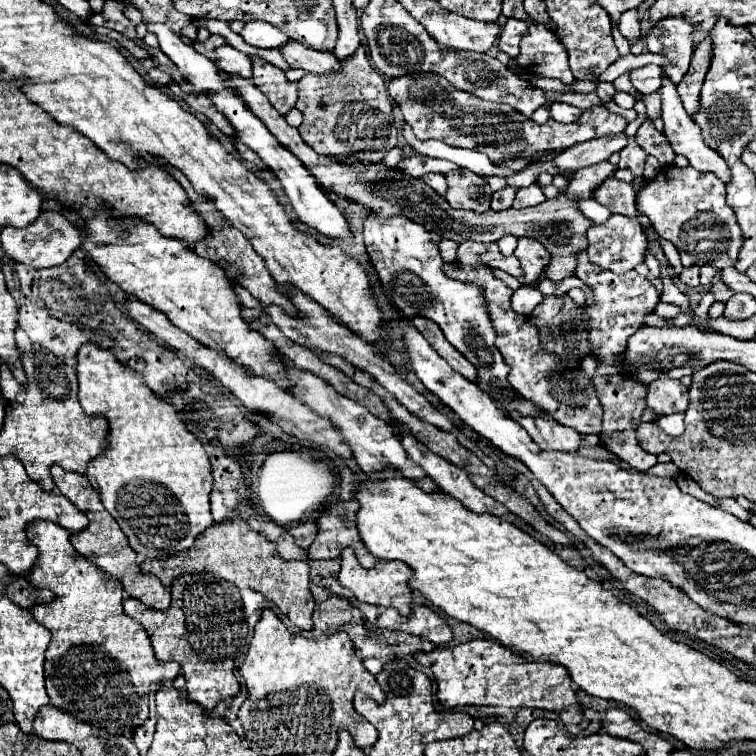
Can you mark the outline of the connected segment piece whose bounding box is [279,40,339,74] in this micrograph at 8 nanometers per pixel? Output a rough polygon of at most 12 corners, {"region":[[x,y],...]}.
{"region":[[295,40],[279,46],[291,68],[315,74],[339,70],[331,52]]}

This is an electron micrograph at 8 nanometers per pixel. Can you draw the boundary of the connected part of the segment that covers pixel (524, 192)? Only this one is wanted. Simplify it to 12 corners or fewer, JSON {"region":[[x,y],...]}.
{"region":[[537,184],[519,188],[513,200],[515,208],[539,204],[545,200]]}

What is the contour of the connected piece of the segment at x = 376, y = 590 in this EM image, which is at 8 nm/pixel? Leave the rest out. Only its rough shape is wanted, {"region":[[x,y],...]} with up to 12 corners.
{"region":[[341,552],[339,584],[359,602],[411,614],[411,568],[379,560],[361,568]]}

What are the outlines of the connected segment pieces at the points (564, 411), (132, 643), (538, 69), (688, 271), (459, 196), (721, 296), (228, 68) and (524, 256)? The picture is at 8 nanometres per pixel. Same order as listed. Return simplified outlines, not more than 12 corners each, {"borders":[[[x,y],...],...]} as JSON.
{"borders":[[[447,264],[485,290],[509,384],[579,434],[599,434],[593,382],[539,352],[487,266]],[[39,520],[51,704],[135,730],[163,684],[121,584]],[[529,20],[515,58],[533,76],[571,84],[567,52],[555,34]],[[699,266],[683,268],[679,278],[689,288],[699,286]],[[465,168],[447,172],[451,208],[489,210],[493,190]],[[723,280],[711,286],[715,300],[727,302],[735,294]],[[229,44],[215,48],[215,64],[227,74],[251,78],[251,60]],[[519,238],[515,256],[525,282],[537,280],[547,250],[535,238]]]}

